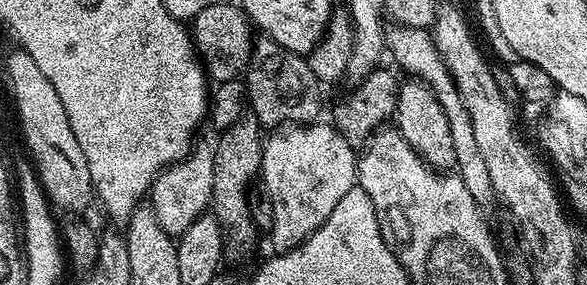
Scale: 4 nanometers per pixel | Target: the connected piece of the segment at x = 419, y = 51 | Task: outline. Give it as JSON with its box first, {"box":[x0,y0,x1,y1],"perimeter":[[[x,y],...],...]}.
{"box":[385,23,497,214],"perimeter":[[[392,23],[385,32],[385,48],[389,56],[392,56],[392,58],[408,72],[406,74],[408,77],[427,84],[429,90],[433,90],[437,102],[441,102],[441,110],[445,110],[445,118],[449,121],[449,134],[453,134],[453,154],[455,155],[454,171],[461,178],[461,182],[465,182],[465,186],[469,189],[469,194],[473,194],[473,202],[477,202],[479,209],[482,210],[484,214],[491,214],[491,211],[497,208],[497,197],[493,190],[493,181],[489,179],[489,170],[485,163],[485,157],[481,155],[481,150],[477,146],[477,137],[473,134],[473,122],[469,122],[469,110],[465,110],[465,102],[453,82],[450,70],[445,66],[445,62],[437,50],[434,35],[425,28],[409,28],[405,24]]]}

